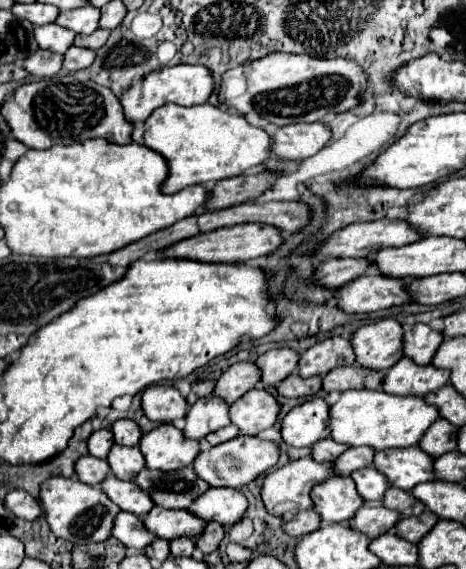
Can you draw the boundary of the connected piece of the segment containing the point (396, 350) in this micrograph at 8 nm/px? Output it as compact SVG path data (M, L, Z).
M392 318L360 326L350 338L356 364L376 372L392 368L402 358L402 332L402 326Z

